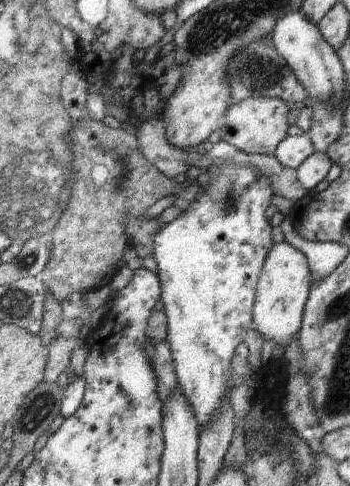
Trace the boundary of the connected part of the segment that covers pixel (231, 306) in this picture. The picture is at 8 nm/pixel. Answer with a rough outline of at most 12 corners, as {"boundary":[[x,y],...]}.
{"boundary":[[212,167],[155,235],[176,386],[228,392],[274,245],[269,179]]}

